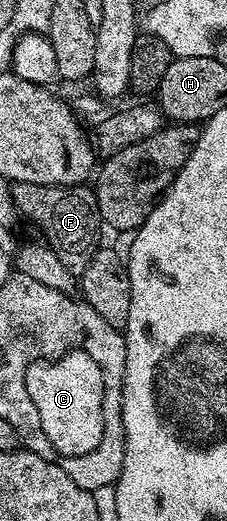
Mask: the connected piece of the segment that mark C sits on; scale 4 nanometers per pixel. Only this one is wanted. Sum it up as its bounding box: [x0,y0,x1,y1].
[28,354,104,453]

